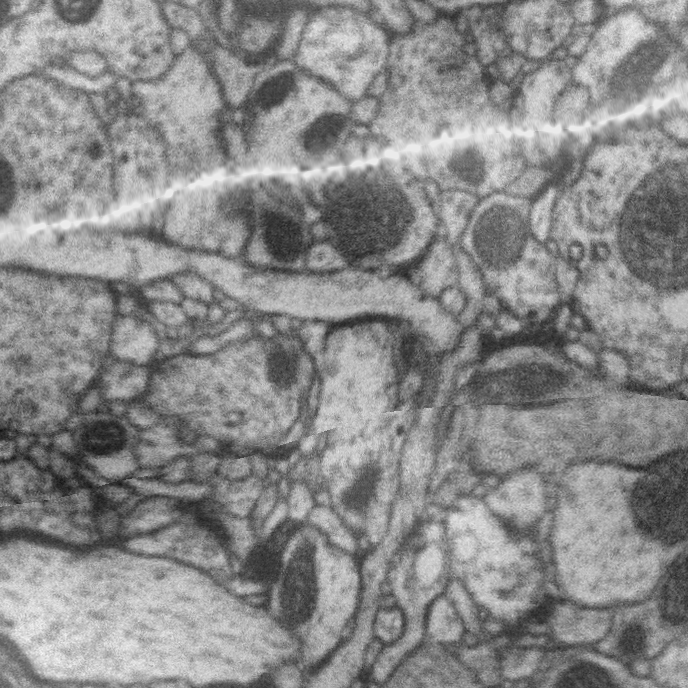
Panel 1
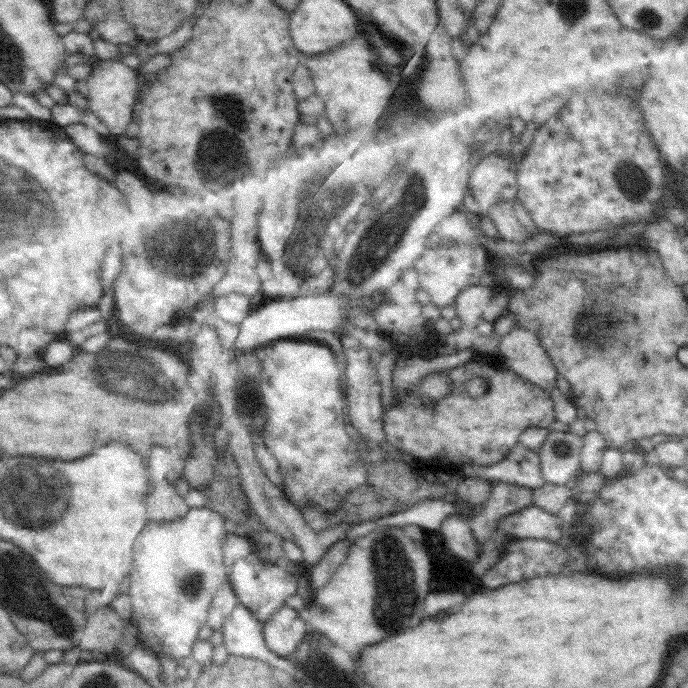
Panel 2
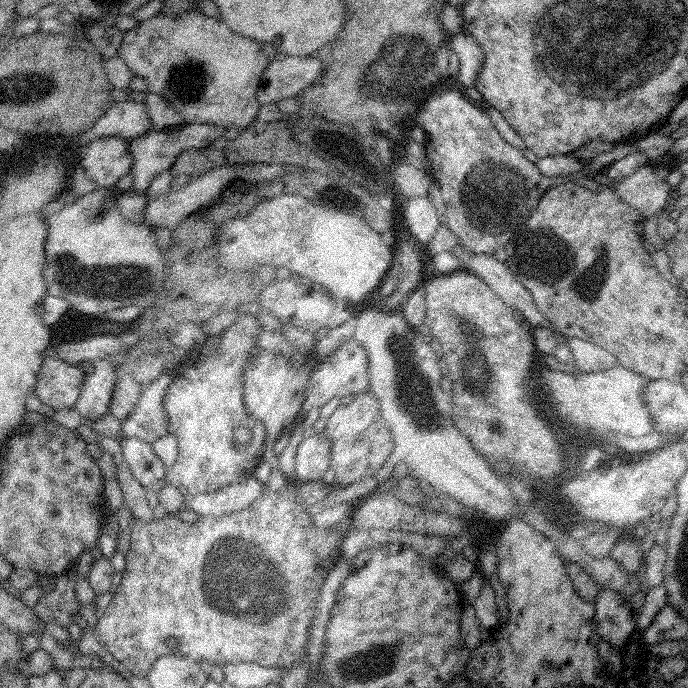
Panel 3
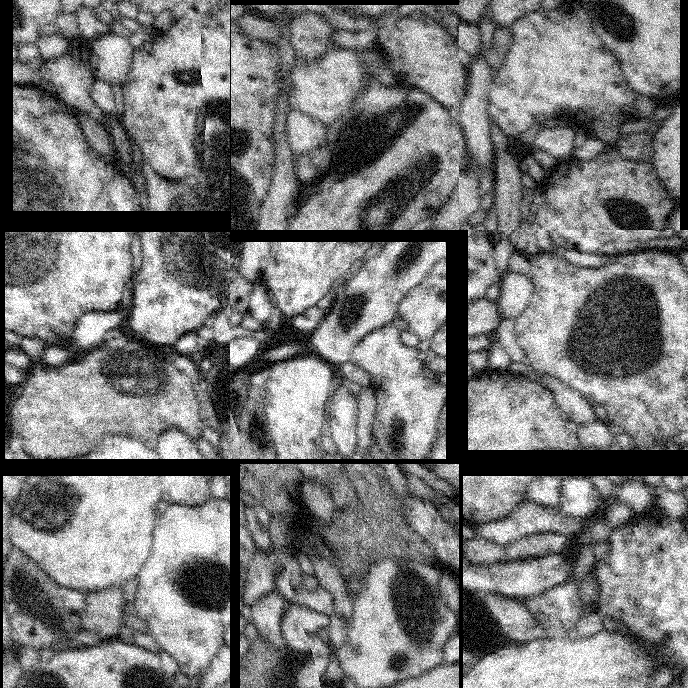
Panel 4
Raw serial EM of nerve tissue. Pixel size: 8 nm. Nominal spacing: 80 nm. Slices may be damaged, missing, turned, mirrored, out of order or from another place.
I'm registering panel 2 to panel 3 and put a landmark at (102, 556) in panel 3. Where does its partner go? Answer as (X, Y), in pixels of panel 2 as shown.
(657, 462)

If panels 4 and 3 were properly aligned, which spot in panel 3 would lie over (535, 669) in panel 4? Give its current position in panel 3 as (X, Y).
(11, 354)

